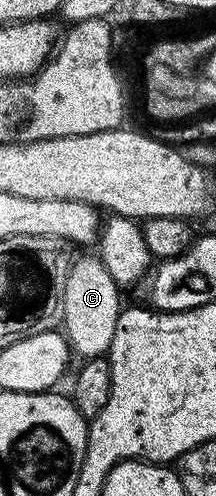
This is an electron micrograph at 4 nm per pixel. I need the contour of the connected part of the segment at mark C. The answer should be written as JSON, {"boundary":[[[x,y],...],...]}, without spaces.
{"boundary":[[[95,255],[77,257],[67,276],[66,291],[63,292],[62,328],[71,349],[82,358],[103,357],[113,342],[118,316],[122,309],[120,287],[106,272],[99,257]]]}

